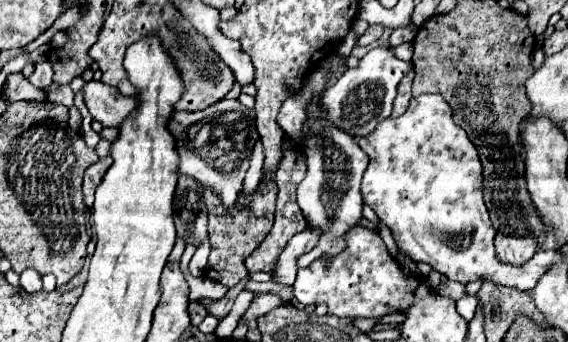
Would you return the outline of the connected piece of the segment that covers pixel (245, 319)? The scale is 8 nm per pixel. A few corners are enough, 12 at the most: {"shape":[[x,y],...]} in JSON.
{"shape":[[272,294],[254,296],[238,324],[248,324],[284,300]]}

